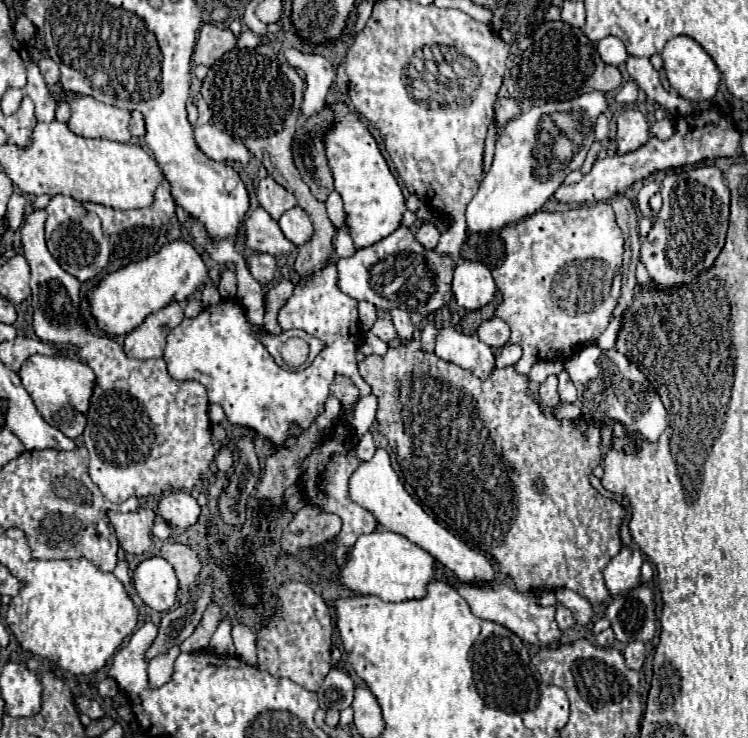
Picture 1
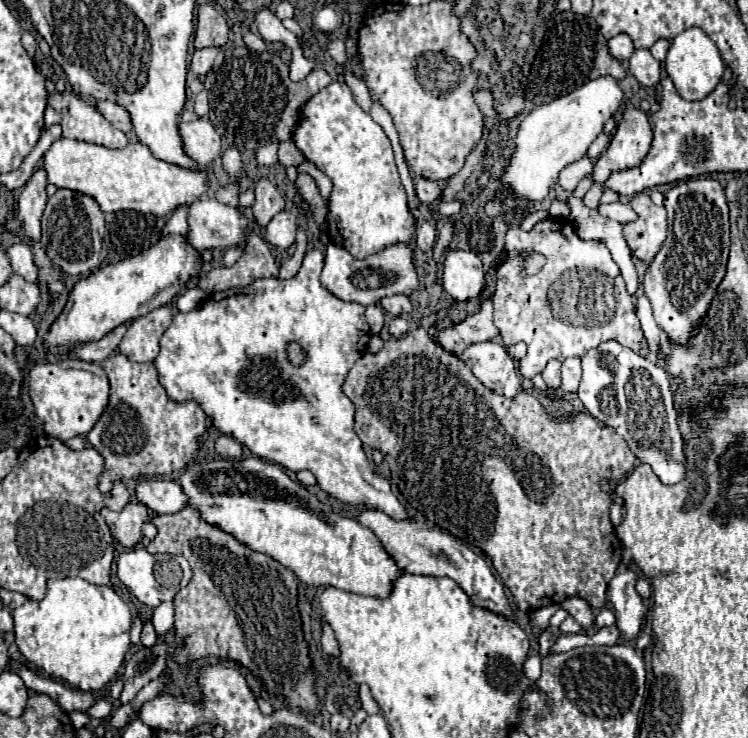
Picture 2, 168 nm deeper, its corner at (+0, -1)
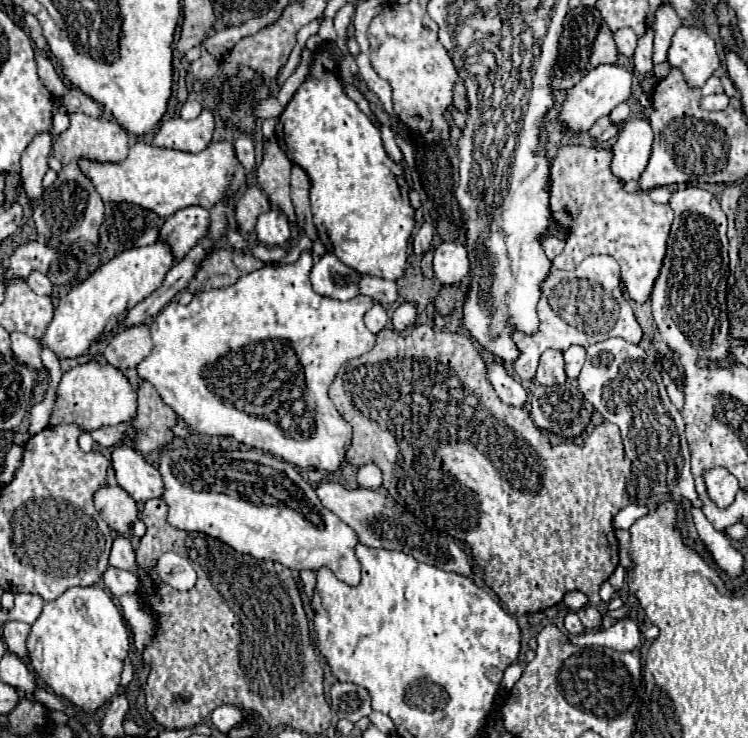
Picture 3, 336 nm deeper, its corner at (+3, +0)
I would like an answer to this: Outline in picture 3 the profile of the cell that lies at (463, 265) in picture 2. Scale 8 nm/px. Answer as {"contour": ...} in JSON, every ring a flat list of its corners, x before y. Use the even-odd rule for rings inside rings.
{"contour":[[449,241,435,247,433,273,443,285,461,283,469,275,467,249,461,241]]}

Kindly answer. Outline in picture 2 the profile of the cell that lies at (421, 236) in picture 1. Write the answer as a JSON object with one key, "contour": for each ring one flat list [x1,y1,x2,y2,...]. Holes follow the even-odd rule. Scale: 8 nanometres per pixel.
{"contour":[[424,222,416,228,416,246,422,252,430,252,436,242,436,226,430,222]]}

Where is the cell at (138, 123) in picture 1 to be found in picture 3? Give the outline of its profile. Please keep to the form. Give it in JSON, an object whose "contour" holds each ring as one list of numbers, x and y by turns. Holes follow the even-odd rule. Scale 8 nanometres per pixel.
{"contour":[[73,87,69,89,65,95,63,95,63,105,69,113,77,113,77,111,83,111,85,115,91,115,91,117,99,117,101,115,101,109,99,105,89,97,85,95,81,89]]}

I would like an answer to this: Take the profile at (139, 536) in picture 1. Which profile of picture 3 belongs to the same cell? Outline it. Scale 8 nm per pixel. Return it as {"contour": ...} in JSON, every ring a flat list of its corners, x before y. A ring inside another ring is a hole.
{"contour":[[103,485,95,491,95,509,101,519,117,533,125,533,137,519,135,499,119,485]]}

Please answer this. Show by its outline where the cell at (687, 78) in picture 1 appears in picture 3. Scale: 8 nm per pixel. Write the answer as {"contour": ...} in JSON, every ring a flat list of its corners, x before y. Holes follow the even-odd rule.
{"contour":[[683,25,671,39,669,63,679,67,693,87,701,87,719,69,715,41,703,29]]}

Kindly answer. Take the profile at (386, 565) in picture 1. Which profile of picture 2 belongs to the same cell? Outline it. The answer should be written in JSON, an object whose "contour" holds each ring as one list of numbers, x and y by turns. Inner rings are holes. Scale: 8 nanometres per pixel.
{"contour":[[216,456,214,462,192,460,192,464,188,464,180,476,180,486,184,488,186,496,190,496,190,504,200,508,200,514,206,522,218,524,224,532,232,534,252,550,264,552,280,564,288,566,306,586,334,586,352,594,388,598,394,582,402,572,398,562,386,552,370,528,362,526,358,520,332,512,328,504,322,504,300,482,290,480,276,464,262,462,260,458,224,460]]}

